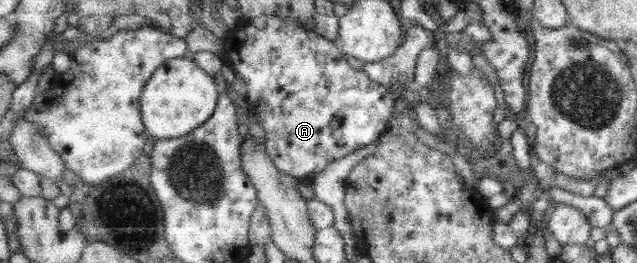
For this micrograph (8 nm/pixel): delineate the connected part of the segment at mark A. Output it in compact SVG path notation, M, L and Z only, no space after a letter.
M261 16L255 19L247 19L248 25L240 29L240 33L236 33L236 47L228 49L226 61L232 65L236 75L238 75L247 86L246 101L254 107L255 113L259 116L259 123L265 129L267 137L266 146L268 154L271 156L272 162L278 169L288 175L308 180L317 173L328 169L335 161L340 161L344 157L351 156L352 153L358 151L372 143L378 142L379 139L391 127L391 119L394 117L395 95L392 89L381 85L379 82L373 81L364 70L356 70L351 66L345 54L341 51L337 41L318 34L315 30L306 31L303 29L303 23L288 17L279 16Z

